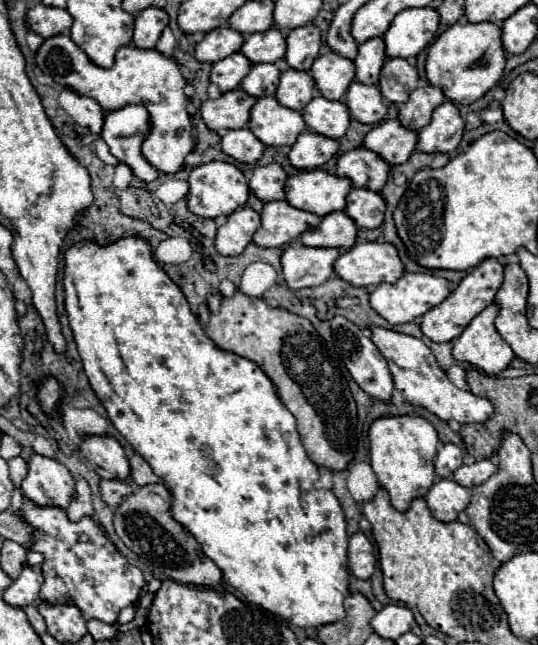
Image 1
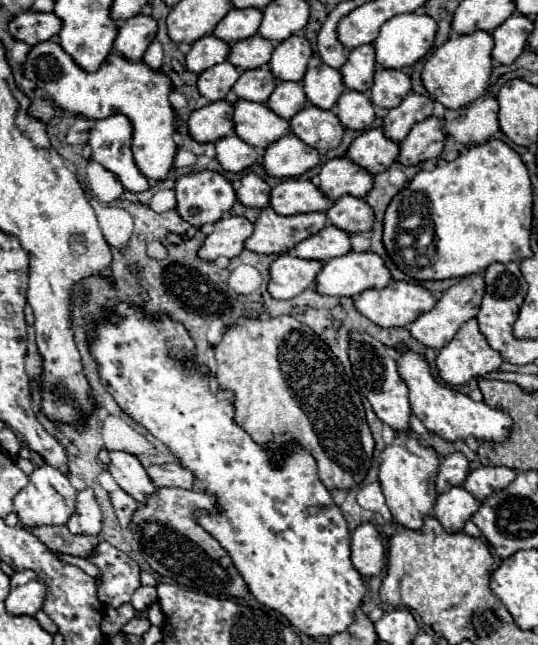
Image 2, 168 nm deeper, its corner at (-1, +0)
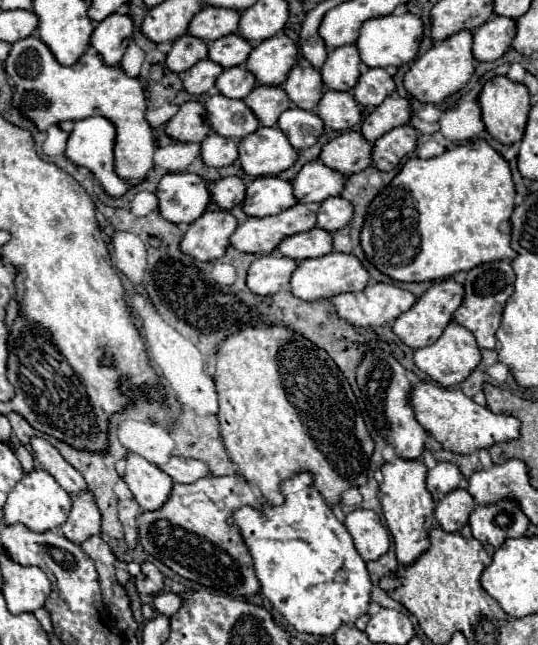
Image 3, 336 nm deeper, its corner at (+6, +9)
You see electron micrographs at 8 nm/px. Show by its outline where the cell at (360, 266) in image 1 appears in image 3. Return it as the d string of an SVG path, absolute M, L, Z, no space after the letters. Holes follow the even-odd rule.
M332 251L324 257L302 259L290 277L290 291L294 297L302 301L318 301L318 299L330 299L346 291L362 291L366 283L368 283L368 271L354 255Z

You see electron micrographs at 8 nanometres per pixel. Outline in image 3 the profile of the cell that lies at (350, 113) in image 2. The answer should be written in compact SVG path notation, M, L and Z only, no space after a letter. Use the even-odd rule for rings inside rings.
M326 91L316 107L316 115L324 121L326 129L332 131L350 131L360 123L360 107L354 101L354 97L350 93L342 93L342 91Z

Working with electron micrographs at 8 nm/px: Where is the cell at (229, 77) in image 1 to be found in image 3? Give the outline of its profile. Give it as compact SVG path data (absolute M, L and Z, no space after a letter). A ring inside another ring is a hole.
M210 59L198 61L194 67L190 67L184 73L180 73L184 91L190 93L190 95L202 95L202 93L206 93L216 83L216 79L220 77L222 71L224 69L218 63L210 61Z

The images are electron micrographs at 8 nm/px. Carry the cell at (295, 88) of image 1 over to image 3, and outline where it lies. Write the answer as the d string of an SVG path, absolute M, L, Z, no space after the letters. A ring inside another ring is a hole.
M256 85L248 93L244 103L252 109L256 119L264 127L274 127L278 117L280 117L280 113L286 111L292 105L282 87L264 87L264 85Z

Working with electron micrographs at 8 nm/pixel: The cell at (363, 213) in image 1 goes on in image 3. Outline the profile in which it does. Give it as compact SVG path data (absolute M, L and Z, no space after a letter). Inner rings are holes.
M328 197L320 205L316 227L324 229L328 233L340 231L352 221L352 213L354 213L354 207L346 199L342 199L342 197Z

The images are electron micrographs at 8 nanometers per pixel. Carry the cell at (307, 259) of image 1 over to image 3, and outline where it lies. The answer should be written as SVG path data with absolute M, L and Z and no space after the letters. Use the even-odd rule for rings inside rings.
M262 255L258 257L246 275L246 285L254 295L268 297L284 289L290 281L290 273L296 269L296 261L282 255Z

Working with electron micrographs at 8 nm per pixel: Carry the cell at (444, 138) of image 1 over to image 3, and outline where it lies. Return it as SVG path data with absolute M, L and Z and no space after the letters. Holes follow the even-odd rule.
M410 125L396 127L396 129L388 131L386 135L382 135L378 141L374 141L374 149L372 149L374 167L382 169L382 171L396 169L396 165L408 153L414 151L416 137L418 137L418 131Z

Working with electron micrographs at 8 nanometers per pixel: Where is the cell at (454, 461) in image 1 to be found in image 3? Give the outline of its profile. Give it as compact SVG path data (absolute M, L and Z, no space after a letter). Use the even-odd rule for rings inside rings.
M438 463L434 469L428 471L426 485L434 501L440 501L446 493L450 493L450 489L458 487L460 479L462 479L462 473L454 463Z

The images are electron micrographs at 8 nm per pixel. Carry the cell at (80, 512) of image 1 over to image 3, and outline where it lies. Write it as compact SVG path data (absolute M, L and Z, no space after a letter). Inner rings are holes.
M88 491L72 497L72 511L62 525L62 533L72 543L84 543L88 537L100 533L100 511Z

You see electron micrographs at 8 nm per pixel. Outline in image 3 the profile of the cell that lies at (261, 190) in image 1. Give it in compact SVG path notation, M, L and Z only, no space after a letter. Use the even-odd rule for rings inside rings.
M238 177L218 179L210 189L212 201L224 211L230 211L232 207L240 205L244 201L244 193L246 193L246 185Z

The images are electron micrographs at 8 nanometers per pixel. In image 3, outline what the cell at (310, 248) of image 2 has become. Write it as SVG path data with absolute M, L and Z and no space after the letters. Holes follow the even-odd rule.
M314 227L310 231L286 237L278 245L278 251L284 257L290 257L294 261L310 259L310 257L322 257L322 255L332 251L332 237L330 237L328 231L324 231L320 227Z

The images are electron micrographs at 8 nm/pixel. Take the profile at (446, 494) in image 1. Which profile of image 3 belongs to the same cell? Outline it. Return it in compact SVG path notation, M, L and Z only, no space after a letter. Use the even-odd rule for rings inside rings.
M454 489L444 499L438 501L434 509L434 517L444 531L458 533L468 523L468 515L472 513L474 507L476 507L476 501L474 497L470 497L468 491Z

